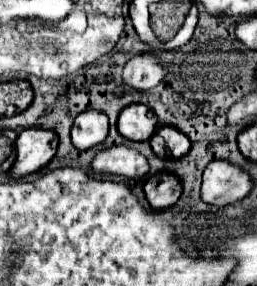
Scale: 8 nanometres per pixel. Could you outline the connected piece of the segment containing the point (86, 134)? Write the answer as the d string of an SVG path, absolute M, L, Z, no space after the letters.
M84 111L76 117L72 127L72 143L78 151L88 151L108 137L108 117L96 111Z

